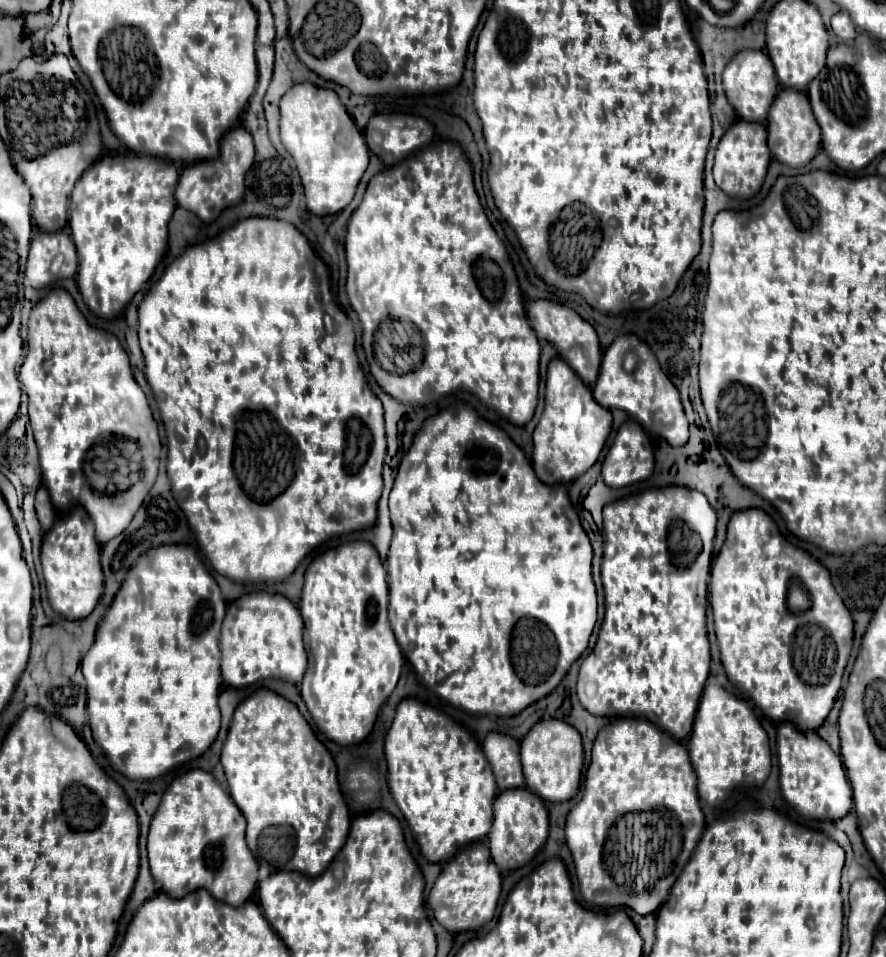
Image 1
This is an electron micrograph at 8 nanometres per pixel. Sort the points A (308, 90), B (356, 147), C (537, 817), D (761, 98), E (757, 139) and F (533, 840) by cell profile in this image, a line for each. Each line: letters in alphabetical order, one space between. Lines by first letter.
A B
C F
D
E

